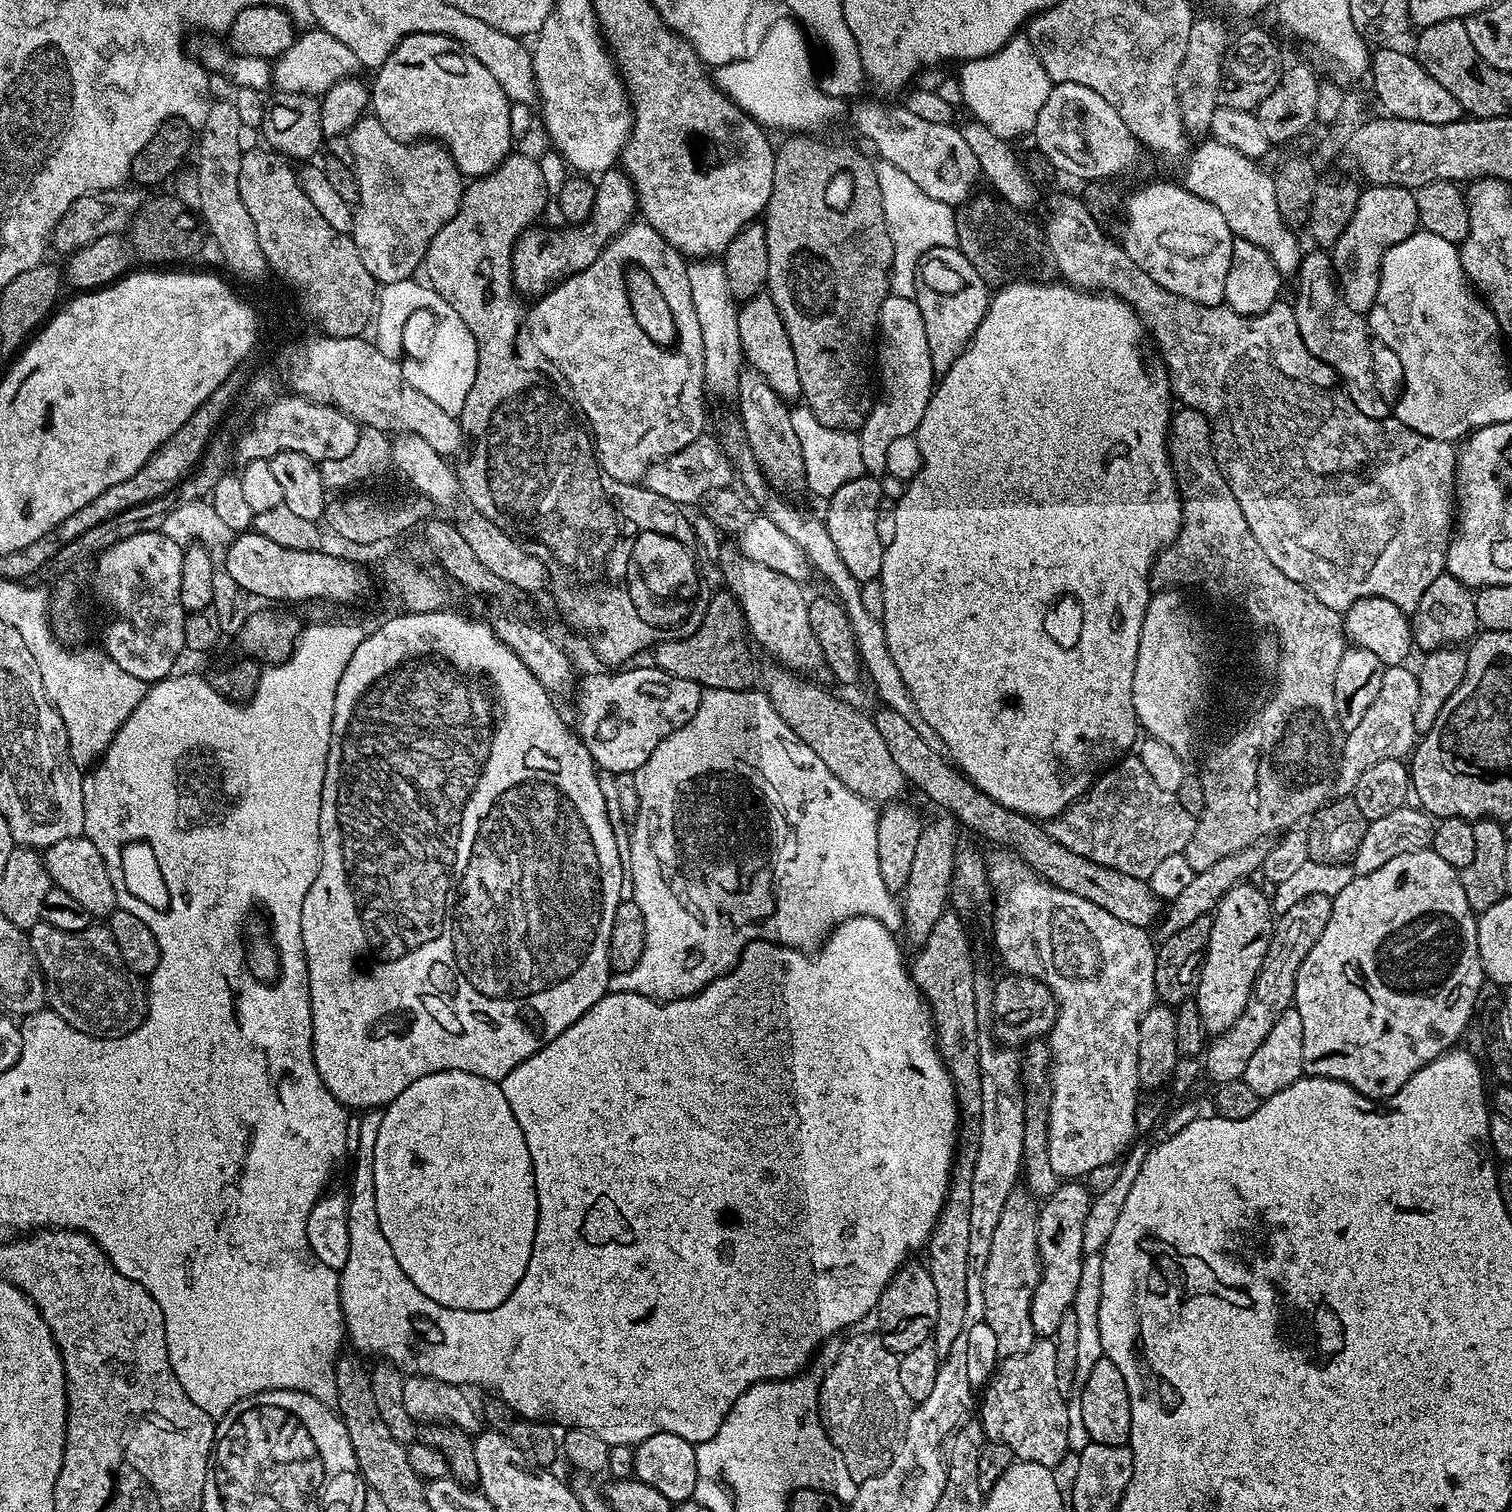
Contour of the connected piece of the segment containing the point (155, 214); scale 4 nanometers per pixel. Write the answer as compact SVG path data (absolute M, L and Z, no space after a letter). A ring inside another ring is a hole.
M148 200L141 203L136 217L130 225L134 241L134 256L137 261L145 260L148 266L176 266L179 260L188 260L200 252L206 241L206 232L197 213L187 208L180 200Z

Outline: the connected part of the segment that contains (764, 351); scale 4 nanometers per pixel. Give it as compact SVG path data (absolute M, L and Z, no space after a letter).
M761 294L751 296L743 301L738 308L738 338L742 338L742 350L747 367L758 370L770 384L770 390L785 402L796 402L801 399L800 383L798 382L798 362L794 362L794 346L790 346L790 334L786 334L786 326L778 314L778 306L774 306L771 296Z

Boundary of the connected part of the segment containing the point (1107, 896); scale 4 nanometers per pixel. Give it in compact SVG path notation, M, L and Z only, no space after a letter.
M881 707L879 711L880 713L875 713L874 716L878 726L878 734L882 734L882 739L886 742L886 750L890 750L890 758L894 758L898 770L902 770L905 781L911 787L913 784L930 803L937 804L940 810L955 818L957 825L964 827L965 824L970 831L977 832L982 839L989 840L992 846L999 846L1001 849L1014 853L1023 864L1034 869L1043 880L1049 880L1052 887L1061 888L1070 894L1078 894L1078 898L1086 898L1086 902L1094 902L1094 906L1102 906L1102 910L1114 914L1114 918L1122 918L1122 922L1130 922L1130 926L1138 926L1148 930L1151 929L1152 923L1154 925L1157 923L1162 912L1162 904L1152 892L1148 880L1139 880L1128 874L1110 870L1106 866L1098 866L1098 862L1094 862L1090 858L1082 858L1082 854L1074 854L1070 850L1066 850L1066 846L1059 844L1053 836L1049 836L1047 831L1031 816L1023 816L1020 812L1010 810L1006 806L994 802L994 798L990 798L982 790L978 790L967 776L961 774L949 763L941 751L930 750L930 746L926 746L926 742L922 742L918 730L914 730L914 726L910 726L910 722L906 722L906 718L902 718L902 714L898 714L893 708Z

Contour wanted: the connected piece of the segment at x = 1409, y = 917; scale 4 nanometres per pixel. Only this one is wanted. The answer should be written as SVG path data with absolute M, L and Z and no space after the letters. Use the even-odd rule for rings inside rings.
M1431 847L1414 853L1398 854L1378 870L1353 875L1346 890L1332 897L1330 918L1318 942L1310 946L1310 954L1306 954L1306 958L1302 958L1302 966L1298 966L1294 1006L1302 1017L1303 1075L1321 1076L1327 1080L1349 1084L1354 1091L1361 1092L1369 1101L1384 1102L1389 1096L1398 1094L1398 1090L1402 1090L1402 1086L1410 1082L1415 1072L1434 1062L1443 1052L1449 1051L1459 1041L1456 1039L1467 1030L1468 1023L1472 1020L1472 1011L1476 1008L1476 999L1480 996L1480 987L1486 984L1478 954L1477 919L1477 913L1472 911L1470 902L1466 902L1466 890L1462 890L1459 871L1454 866L1450 866L1450 862L1438 858L1438 854L1434 854Z

